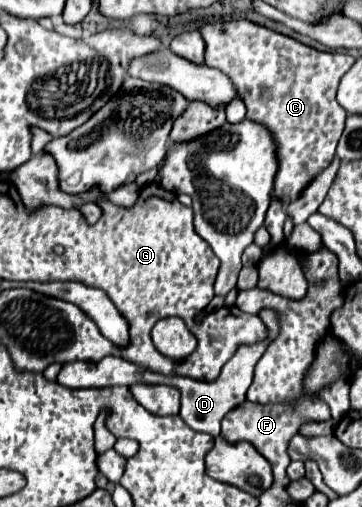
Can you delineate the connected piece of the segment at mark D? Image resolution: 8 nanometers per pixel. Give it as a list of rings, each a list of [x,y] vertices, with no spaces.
[[[261,311],[259,313],[261,321],[267,327],[267,339],[257,341],[253,345],[247,347],[239,347],[237,357],[233,357],[233,361],[227,361],[219,379],[213,383],[205,383],[205,381],[197,381],[197,379],[187,379],[187,377],[171,377],[171,375],[161,375],[161,381],[149,381],[149,383],[161,383],[161,385],[173,385],[181,391],[180,411],[179,415],[187,425],[191,425],[191,429],[201,431],[201,433],[209,433],[211,437],[217,437],[221,433],[221,419],[235,407],[239,407],[245,401],[245,393],[253,381],[253,369],[257,365],[257,361],[261,359],[261,355],[265,353],[267,345],[277,339],[277,331],[279,331],[279,323],[277,323],[277,315],[273,315],[273,311]]]

